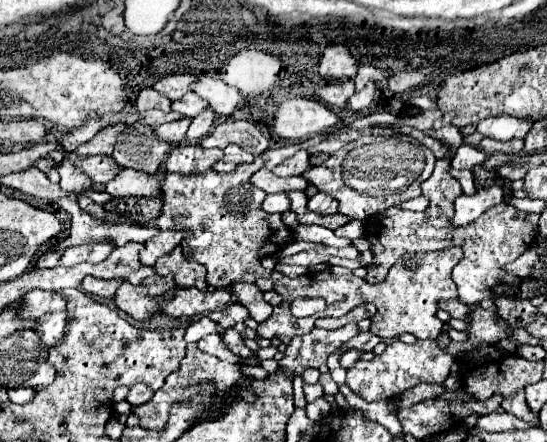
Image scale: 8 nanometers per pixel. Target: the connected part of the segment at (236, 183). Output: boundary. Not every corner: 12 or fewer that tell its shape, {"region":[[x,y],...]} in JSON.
{"region":[[321,136],[267,150],[231,174],[163,180],[161,230],[207,284],[271,276],[261,260],[293,232],[249,182]]}

